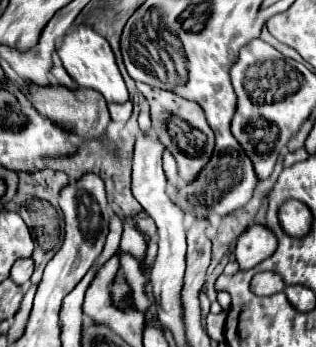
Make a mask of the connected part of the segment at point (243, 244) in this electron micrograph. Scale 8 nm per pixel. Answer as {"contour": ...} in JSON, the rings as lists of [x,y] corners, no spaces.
{"contour":[[[251,225],[237,241],[235,247],[235,257],[241,257],[249,261],[251,257],[251,269],[255,265],[259,265],[261,261],[265,261],[267,257],[271,257],[277,249],[277,239],[275,235],[265,227],[265,225]]]}

